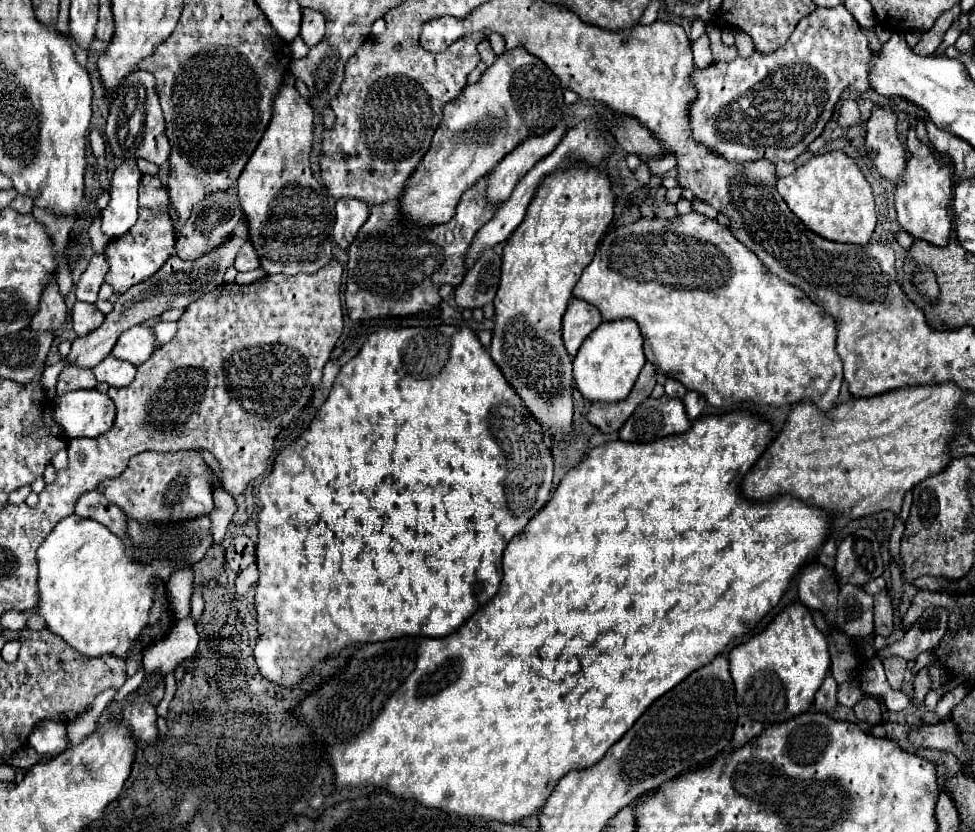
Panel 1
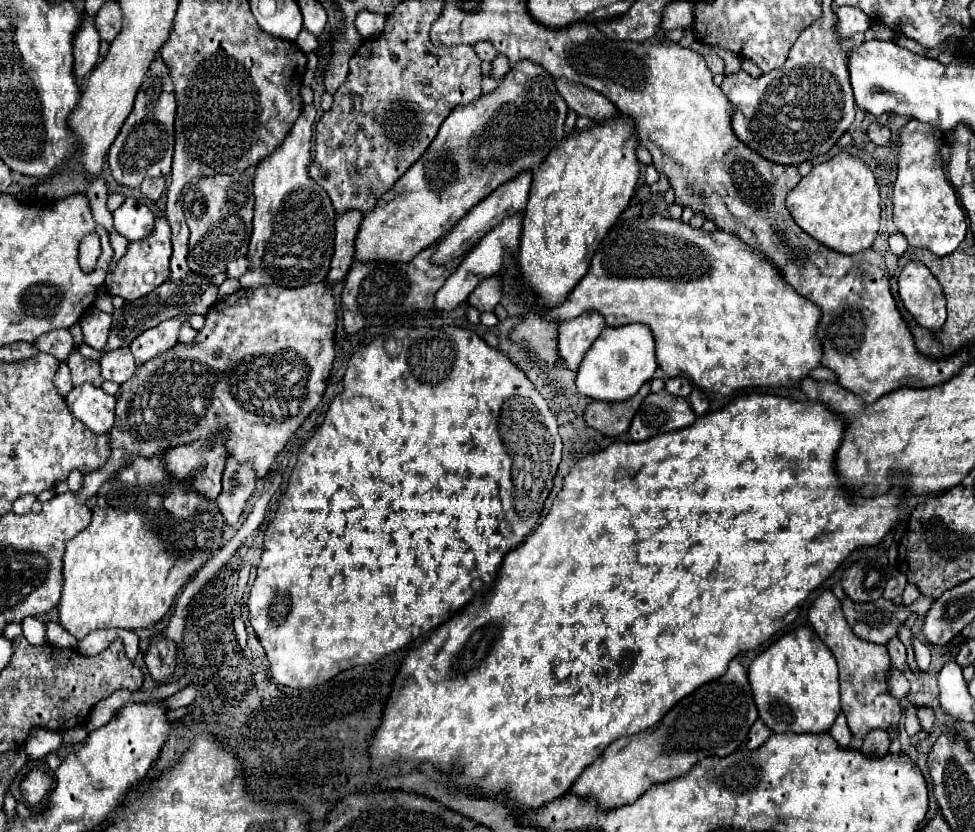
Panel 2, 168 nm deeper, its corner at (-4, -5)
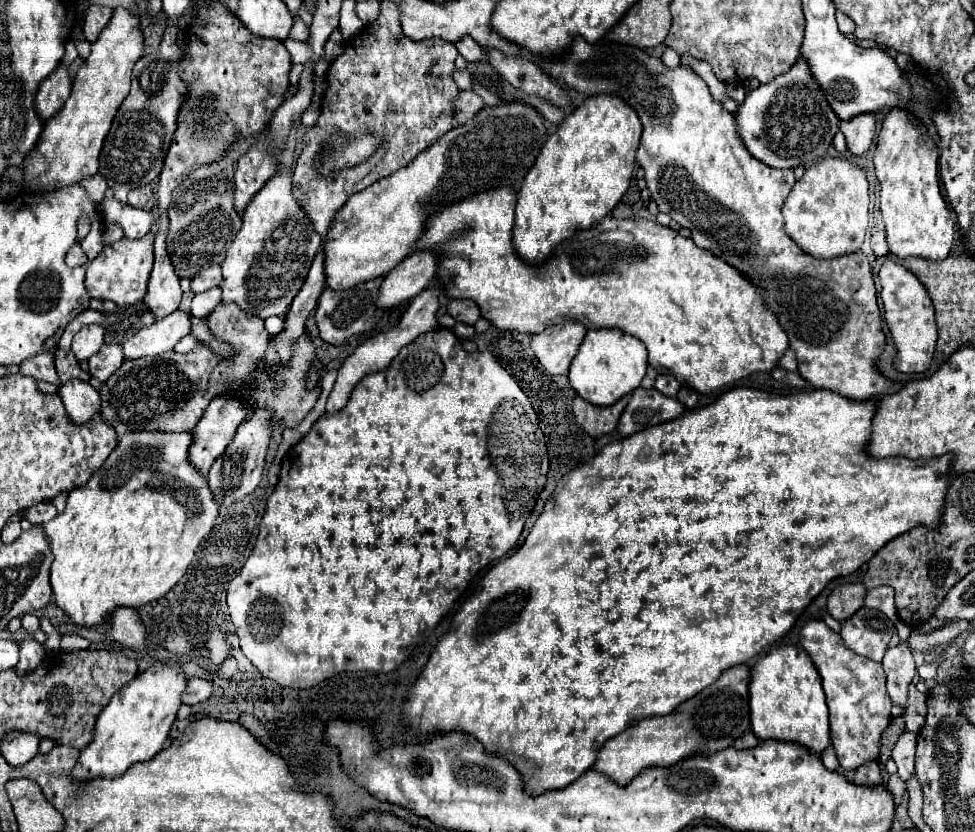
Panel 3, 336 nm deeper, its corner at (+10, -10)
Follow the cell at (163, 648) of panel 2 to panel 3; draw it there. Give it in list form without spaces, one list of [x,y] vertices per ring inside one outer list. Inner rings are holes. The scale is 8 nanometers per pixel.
[[[126,607],[124,611],[114,611],[114,615],[110,617],[108,637],[134,651],[144,651],[144,625],[138,617],[138,611],[130,607]]]

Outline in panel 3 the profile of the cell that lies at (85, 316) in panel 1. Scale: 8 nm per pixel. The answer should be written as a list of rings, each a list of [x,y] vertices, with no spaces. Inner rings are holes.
[[[84,325],[72,341],[72,351],[78,361],[90,359],[104,345],[104,327],[102,325]]]

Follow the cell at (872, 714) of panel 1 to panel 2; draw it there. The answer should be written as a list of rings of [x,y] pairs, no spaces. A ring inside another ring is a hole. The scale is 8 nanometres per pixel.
[[[870,730],[868,736],[864,738],[862,752],[870,756],[884,756],[888,754],[888,746],[890,746],[890,738],[886,730]]]

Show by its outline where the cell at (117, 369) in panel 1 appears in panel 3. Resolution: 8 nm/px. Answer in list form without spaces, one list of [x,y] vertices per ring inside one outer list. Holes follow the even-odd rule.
[[[116,343],[102,345],[102,349],[90,357],[90,375],[94,375],[98,381],[106,381],[124,361],[122,347]]]

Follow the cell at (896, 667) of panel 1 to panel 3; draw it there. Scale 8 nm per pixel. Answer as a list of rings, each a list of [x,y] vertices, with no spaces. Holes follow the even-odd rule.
[[[906,731],[898,743],[894,745],[892,759],[898,765],[898,775],[906,783],[914,775],[914,751],[916,751],[916,735]]]

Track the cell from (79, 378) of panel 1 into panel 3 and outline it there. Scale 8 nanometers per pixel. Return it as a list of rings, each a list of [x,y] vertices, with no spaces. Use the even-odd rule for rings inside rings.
[[[56,349],[54,351],[54,365],[56,365],[56,371],[58,371],[60,383],[66,383],[70,379],[82,379],[82,381],[88,381],[90,379],[90,373],[82,371],[82,367],[80,367],[80,363],[74,357],[72,351]]]

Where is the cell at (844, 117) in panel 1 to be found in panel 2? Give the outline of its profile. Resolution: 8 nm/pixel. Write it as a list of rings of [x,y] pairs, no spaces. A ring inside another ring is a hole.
[[[872,122],[870,126],[868,126],[868,138],[874,142],[874,144],[878,144],[878,146],[888,146],[890,144],[890,128],[888,126],[882,126],[882,124],[878,124],[878,122]]]

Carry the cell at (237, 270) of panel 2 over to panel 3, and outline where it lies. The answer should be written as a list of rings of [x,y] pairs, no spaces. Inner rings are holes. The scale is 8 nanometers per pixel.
[[[214,265],[214,267],[208,267],[206,271],[200,271],[194,279],[192,279],[192,295],[198,295],[202,291],[208,291],[210,287],[216,287],[220,285],[222,281],[222,273],[220,273],[220,265]]]

